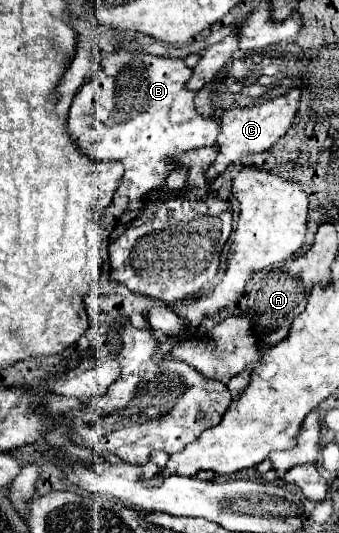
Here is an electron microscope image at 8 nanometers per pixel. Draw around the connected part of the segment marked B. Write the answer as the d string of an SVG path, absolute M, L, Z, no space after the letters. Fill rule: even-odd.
M116 50L100 56L100 66L96 76L83 84L75 95L68 115L68 134L70 140L82 154L88 154L94 162L116 161L124 164L124 178L118 186L112 204L102 212L102 216L120 216L126 210L140 210L150 194L164 188L168 174L176 168L176 154L188 152L202 146L212 146L218 136L218 118L202 116L194 110L196 92L186 90L186 82L192 70L186 68L184 60L160 58L140 52Z

